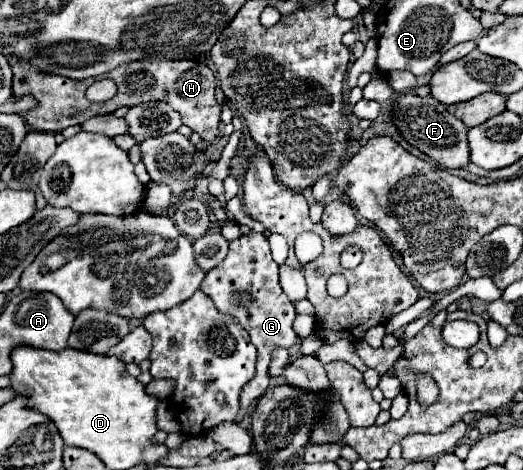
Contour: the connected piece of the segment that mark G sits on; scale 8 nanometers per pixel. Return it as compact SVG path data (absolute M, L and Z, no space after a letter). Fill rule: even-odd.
M250 232L250 234L244 234L240 236L238 240L232 240L230 242L230 252L226 256L226 260L208 270L202 284L200 284L200 290L206 292L216 308L222 312L222 314L230 314L234 316L242 328L250 334L250 340L252 344L258 348L258 364L256 364L256 376L250 380L250 384L246 384L246 388L242 390L242 412L238 414L238 420L242 420L246 408L256 400L260 398L268 384L270 384L270 374L268 374L268 366L270 366L270 358L272 358L272 352L276 348L290 348L294 344L298 344L302 338L294 332L292 324L294 324L294 318L296 318L296 308L294 304L288 300L288 296L282 292L280 284L278 284L278 264L272 260L272 254L270 254L270 244L268 240L262 236L262 234L256 234L256 232ZM230 292L248 292L254 303L250 306L236 306L230 304Z

